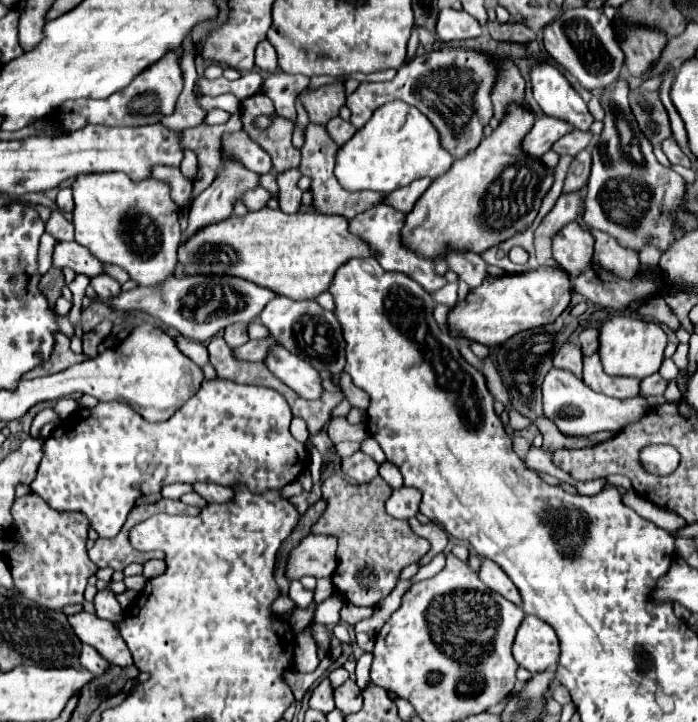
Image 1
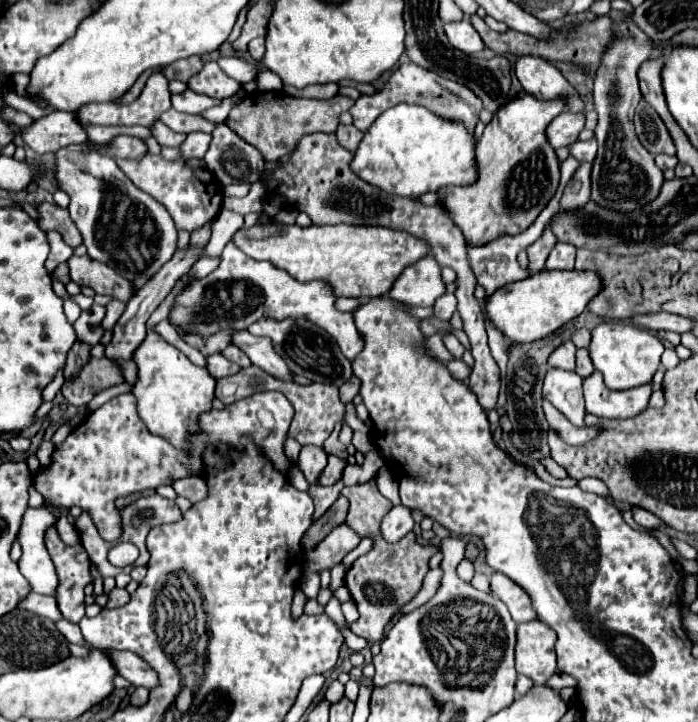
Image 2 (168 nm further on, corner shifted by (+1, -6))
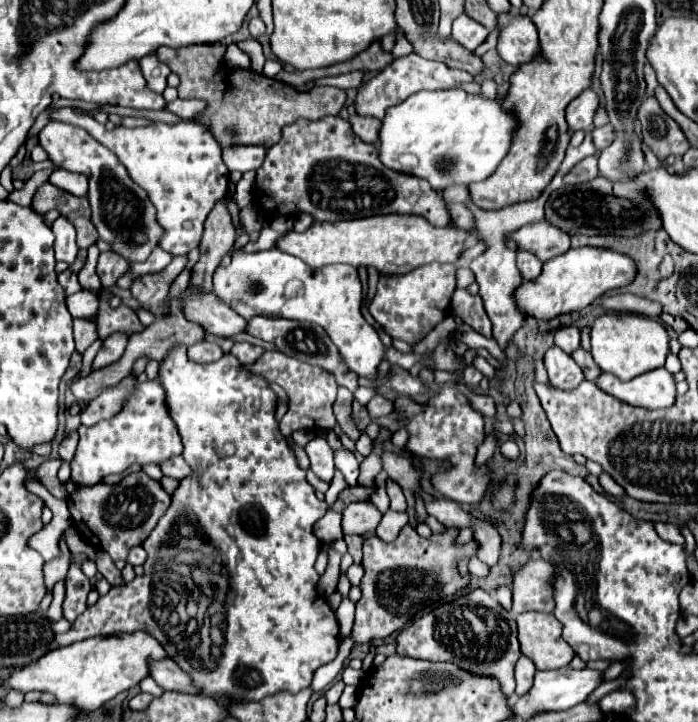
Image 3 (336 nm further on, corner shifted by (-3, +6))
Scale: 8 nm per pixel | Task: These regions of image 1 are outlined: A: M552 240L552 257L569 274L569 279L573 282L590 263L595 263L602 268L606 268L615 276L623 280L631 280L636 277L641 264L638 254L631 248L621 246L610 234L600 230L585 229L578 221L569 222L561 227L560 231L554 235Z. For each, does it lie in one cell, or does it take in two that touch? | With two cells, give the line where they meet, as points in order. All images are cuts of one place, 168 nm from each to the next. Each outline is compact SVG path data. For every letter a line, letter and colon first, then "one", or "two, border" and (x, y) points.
A: two, border (590, 229), (589, 231), (594, 238), (591, 262)

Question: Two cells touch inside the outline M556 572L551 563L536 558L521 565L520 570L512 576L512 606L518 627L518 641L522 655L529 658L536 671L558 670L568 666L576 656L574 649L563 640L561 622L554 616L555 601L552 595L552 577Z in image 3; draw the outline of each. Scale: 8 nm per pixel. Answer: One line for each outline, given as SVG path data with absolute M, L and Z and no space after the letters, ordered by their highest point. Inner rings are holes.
M536 558L521 565L512 576L512 606L510 613L516 616L527 611L552 613L555 601L552 595L552 577L556 572L551 563Z
M527 611L515 619L521 653L533 662L536 671L558 670L576 656L563 640L561 622L553 613Z

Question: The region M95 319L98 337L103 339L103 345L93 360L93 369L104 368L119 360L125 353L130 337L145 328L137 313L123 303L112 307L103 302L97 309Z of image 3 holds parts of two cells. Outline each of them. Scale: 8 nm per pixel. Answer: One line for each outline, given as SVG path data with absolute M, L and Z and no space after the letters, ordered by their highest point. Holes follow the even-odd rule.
M103 302L97 309L95 319L98 337L101 339L105 339L115 332L124 332L132 336L135 335L135 332L141 332L145 328L137 313L123 303L120 303L120 306L112 307Z
M124 332L111 333L110 336L103 339L102 348L98 351L97 356L93 360L93 369L104 368L108 364L119 360L125 353L127 343L129 343L130 335Z

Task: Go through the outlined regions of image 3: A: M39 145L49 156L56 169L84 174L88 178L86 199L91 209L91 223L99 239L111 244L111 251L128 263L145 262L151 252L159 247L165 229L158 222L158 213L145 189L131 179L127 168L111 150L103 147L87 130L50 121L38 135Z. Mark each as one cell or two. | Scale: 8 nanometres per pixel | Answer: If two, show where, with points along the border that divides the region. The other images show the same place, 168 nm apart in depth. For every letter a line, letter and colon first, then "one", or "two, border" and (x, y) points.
A: one

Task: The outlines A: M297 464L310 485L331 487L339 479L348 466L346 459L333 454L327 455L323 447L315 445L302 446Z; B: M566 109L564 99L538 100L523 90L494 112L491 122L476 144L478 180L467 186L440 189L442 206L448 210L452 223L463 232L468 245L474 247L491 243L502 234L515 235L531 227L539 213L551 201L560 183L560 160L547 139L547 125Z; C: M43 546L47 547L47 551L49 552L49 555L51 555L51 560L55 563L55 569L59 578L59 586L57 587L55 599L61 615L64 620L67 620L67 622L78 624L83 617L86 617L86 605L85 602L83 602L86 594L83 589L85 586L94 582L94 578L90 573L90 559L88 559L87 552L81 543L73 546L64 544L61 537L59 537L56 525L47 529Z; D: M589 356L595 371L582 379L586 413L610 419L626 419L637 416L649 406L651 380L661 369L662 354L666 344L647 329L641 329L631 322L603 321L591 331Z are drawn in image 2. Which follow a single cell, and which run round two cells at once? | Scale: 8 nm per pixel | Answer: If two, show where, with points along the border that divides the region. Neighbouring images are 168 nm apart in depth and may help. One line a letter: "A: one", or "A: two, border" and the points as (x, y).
A: two, border (328, 455), (327, 463), (318, 478), (320, 484)
B: one
C: one
D: two, border (595, 371), (601, 374), (604, 383), (611, 389), (628, 389), (650, 383)

